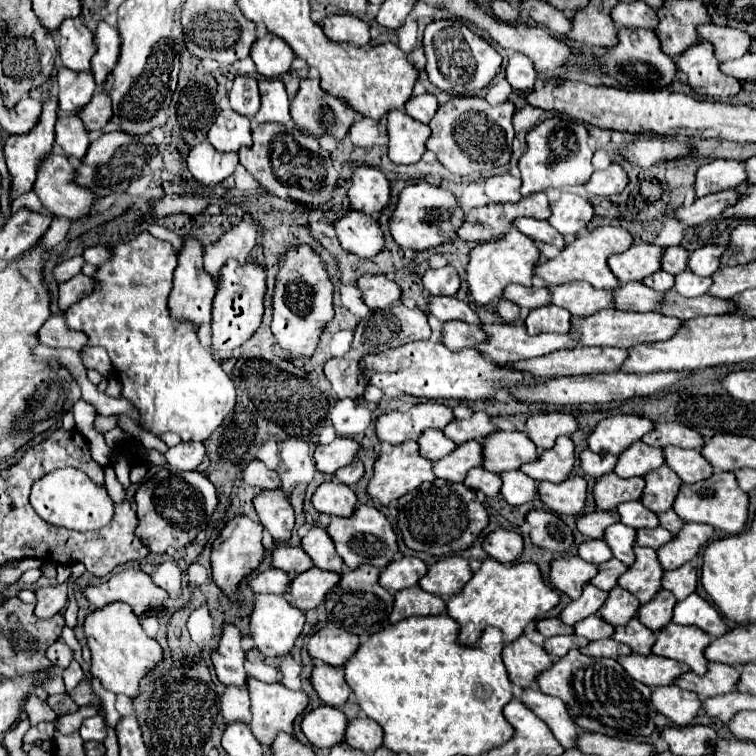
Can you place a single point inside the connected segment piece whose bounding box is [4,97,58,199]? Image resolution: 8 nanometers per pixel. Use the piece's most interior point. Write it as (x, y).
(23, 152)

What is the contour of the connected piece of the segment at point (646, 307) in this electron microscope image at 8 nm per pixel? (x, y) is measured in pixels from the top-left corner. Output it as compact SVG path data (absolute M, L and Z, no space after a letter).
M630 281L630 283L620 285L620 289L614 289L612 297L616 297L614 309L622 309L622 311L656 311L656 307L662 301L664 293L648 289L646 285L640 285L638 281Z

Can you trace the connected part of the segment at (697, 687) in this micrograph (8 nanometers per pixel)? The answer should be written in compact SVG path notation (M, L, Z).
M710 663L708 673L696 675L696 673L688 671L688 673L680 675L674 681L674 685L678 685L680 689L696 693L700 699L706 699L706 697L734 691L738 677L740 677L740 671L736 667L730 667L724 663Z

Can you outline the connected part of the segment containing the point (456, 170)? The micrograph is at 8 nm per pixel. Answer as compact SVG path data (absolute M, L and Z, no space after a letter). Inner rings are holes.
M452 95L438 107L430 121L432 135L426 141L426 149L434 151L438 161L454 175L472 175L492 171L508 163L512 155L512 127L514 105L510 101L502 105L488 105L482 97L456 97Z

